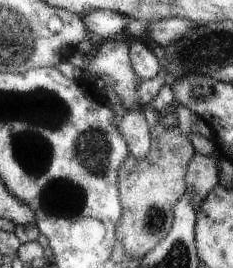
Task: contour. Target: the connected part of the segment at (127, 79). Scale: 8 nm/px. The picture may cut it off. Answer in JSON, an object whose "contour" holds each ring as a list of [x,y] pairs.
{"contour":[[[123,38],[103,40],[95,53],[87,58],[86,72],[99,73],[113,81],[113,91],[122,103],[119,109],[136,109],[136,87],[140,81],[131,69],[128,47]]]}

